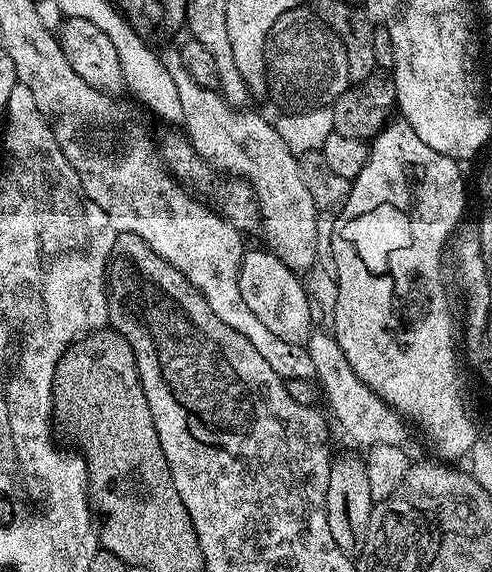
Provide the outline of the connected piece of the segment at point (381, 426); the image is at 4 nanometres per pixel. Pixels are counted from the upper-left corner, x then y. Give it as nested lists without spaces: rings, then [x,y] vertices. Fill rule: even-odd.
[[[311,333],[304,345],[308,356],[312,356],[314,378],[320,387],[321,397],[322,394],[326,397],[326,402],[330,405],[339,428],[356,445],[362,446],[361,448],[369,448],[376,444],[402,446],[406,438],[407,419],[392,409],[380,396],[376,396],[376,392],[372,392],[372,388],[368,388],[368,384],[364,384],[364,380],[360,380],[356,372],[352,372],[352,364],[348,364],[344,352],[340,352],[340,344],[333,333]]]

